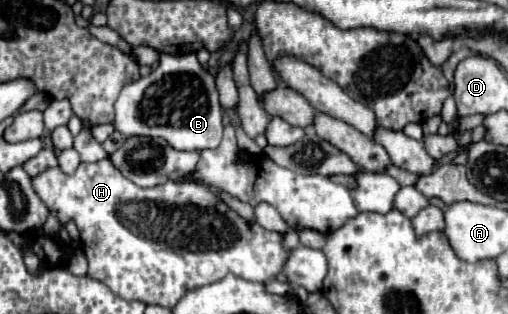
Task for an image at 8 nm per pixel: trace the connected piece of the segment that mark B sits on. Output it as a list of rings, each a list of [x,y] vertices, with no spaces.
[[[162,53],[158,67],[148,77],[132,81],[122,89],[116,101],[114,127],[124,137],[162,137],[174,149],[182,151],[202,151],[218,147],[222,141],[224,125],[214,77],[198,63],[194,53]]]

